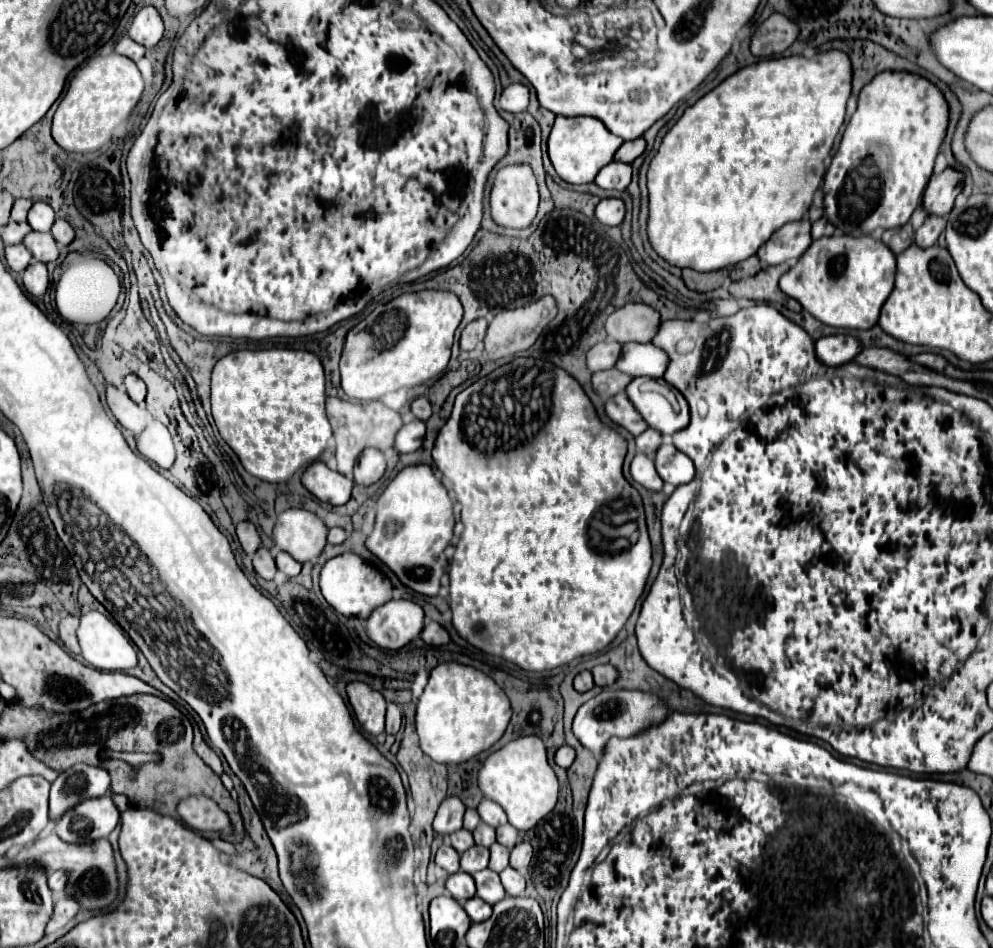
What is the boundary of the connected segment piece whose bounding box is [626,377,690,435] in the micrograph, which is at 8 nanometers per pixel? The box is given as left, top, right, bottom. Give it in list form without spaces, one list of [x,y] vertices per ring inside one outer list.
[[[642,377],[634,379],[628,385],[626,393],[650,427],[658,429],[662,435],[672,435],[690,423],[688,403],[682,397],[680,397],[680,411],[676,413],[660,393],[640,391],[640,385],[642,385]]]

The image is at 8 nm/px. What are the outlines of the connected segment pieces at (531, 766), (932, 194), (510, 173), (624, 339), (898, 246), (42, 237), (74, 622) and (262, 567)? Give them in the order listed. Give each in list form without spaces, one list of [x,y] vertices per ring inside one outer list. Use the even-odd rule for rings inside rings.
[[[528,735],[506,743],[494,751],[478,773],[478,785],[486,799],[496,801],[508,815],[508,823],[518,831],[532,829],[542,817],[546,817],[558,801],[558,779],[546,759],[546,747],[540,737]]]
[[[946,167],[942,173],[932,175],[924,191],[926,213],[940,217],[950,213],[956,195],[962,191],[962,183],[964,183],[964,173],[952,167]]]
[[[528,165],[502,167],[490,193],[492,217],[504,227],[528,227],[536,215],[538,199],[536,177]]]
[[[628,303],[606,319],[608,337],[618,343],[650,343],[660,327],[660,313],[646,303]]]
[[[906,223],[904,227],[888,229],[888,231],[884,231],[884,235],[882,235],[882,241],[884,241],[896,255],[902,253],[902,251],[912,243],[912,239],[914,239],[914,229],[912,229],[910,223]]]
[[[32,231],[24,237],[24,245],[34,255],[34,259],[38,259],[42,263],[50,263],[50,261],[58,259],[58,247],[56,247],[56,241],[52,239],[50,233]]]
[[[72,615],[62,619],[62,623],[60,623],[60,639],[66,645],[66,649],[74,655],[80,655],[80,645],[78,645],[78,639],[76,639],[78,623],[80,623],[80,619],[72,617]]]
[[[260,547],[260,549],[254,553],[252,563],[254,563],[254,569],[256,569],[256,573],[258,573],[260,577],[264,577],[264,579],[274,579],[274,575],[276,575],[278,569],[276,569],[274,557],[270,555],[270,551],[268,551],[266,547]]]

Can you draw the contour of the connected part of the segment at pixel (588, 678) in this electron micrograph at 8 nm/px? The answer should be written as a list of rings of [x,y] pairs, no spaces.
[[[582,671],[574,677],[574,689],[576,691],[590,691],[594,687],[594,681],[592,681],[592,673],[590,671]]]

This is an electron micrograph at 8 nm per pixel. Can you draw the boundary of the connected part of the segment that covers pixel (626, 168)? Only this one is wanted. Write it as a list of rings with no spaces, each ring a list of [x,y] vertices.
[[[612,161],[596,175],[596,185],[600,185],[602,189],[624,191],[630,185],[630,177],[632,177],[632,167],[628,163]]]

